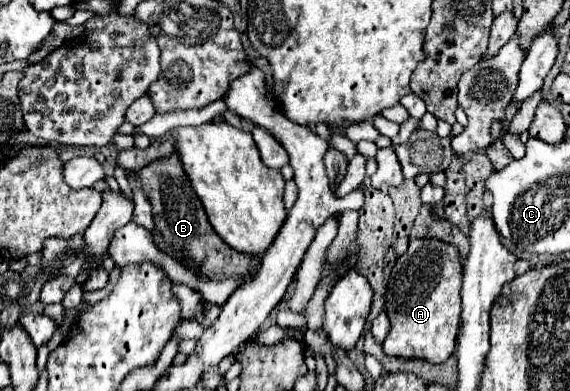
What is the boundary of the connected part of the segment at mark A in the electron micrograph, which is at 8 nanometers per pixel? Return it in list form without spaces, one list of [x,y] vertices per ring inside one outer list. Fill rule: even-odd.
[[[412,238],[408,250],[394,262],[386,290],[386,312],[390,318],[390,332],[384,340],[384,352],[388,356],[424,358],[440,364],[448,360],[456,348],[460,330],[460,288],[462,288],[462,262],[458,248],[438,238]]]

